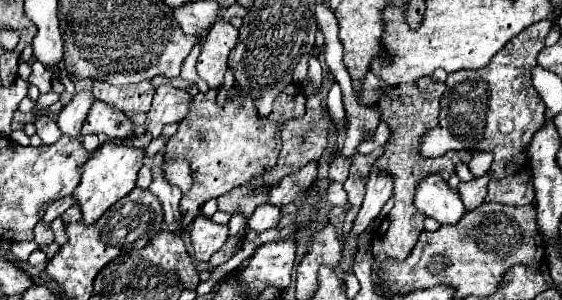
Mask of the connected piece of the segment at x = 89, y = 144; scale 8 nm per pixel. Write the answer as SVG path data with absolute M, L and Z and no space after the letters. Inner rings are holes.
M87 134L87 136L81 136L81 142L83 142L83 148L87 150L87 152L93 152L95 148L99 148L103 142L105 142L107 138L101 134Z

